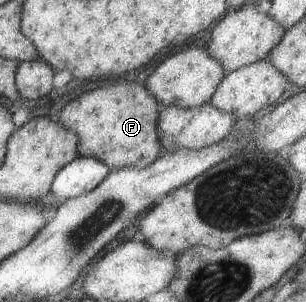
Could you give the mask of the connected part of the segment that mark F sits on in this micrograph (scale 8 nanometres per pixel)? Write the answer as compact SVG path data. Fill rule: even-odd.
M121 82L95 88L65 104L55 122L77 135L77 156L93 157L110 170L149 166L161 154L156 120L161 107L143 84Z

